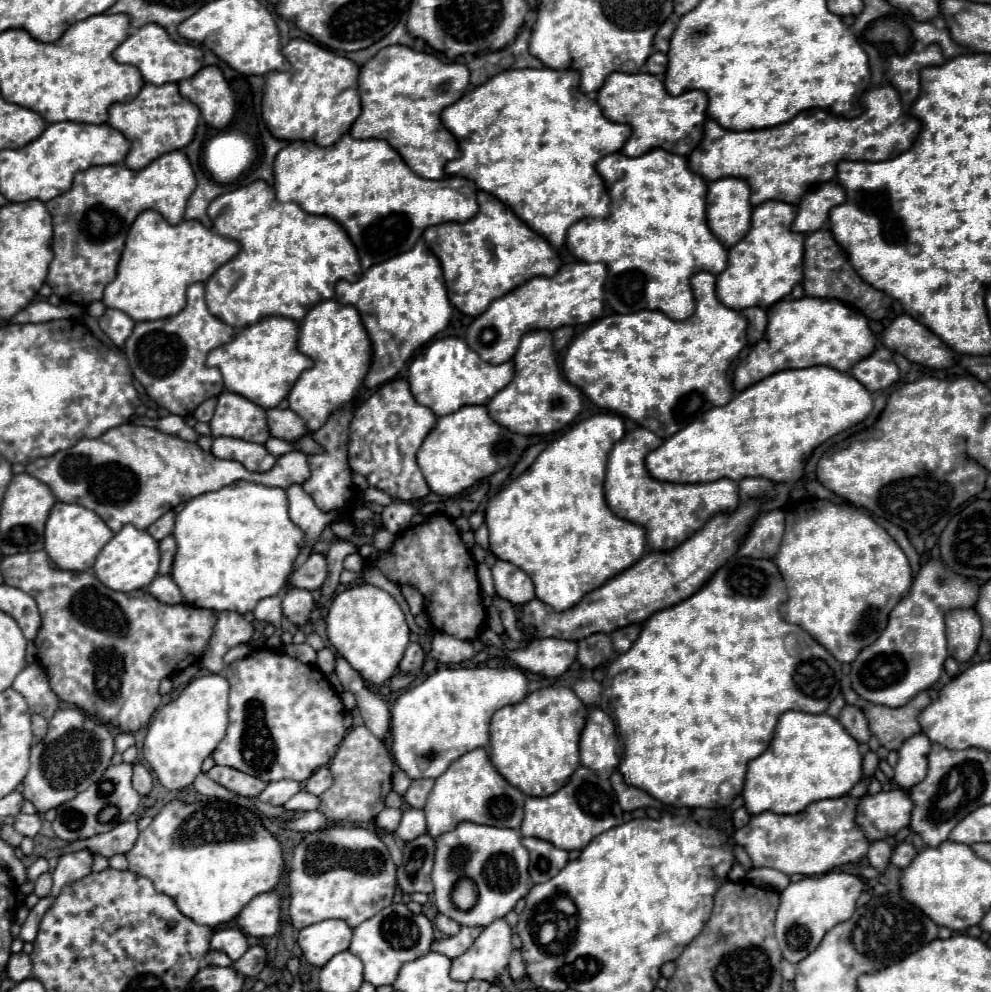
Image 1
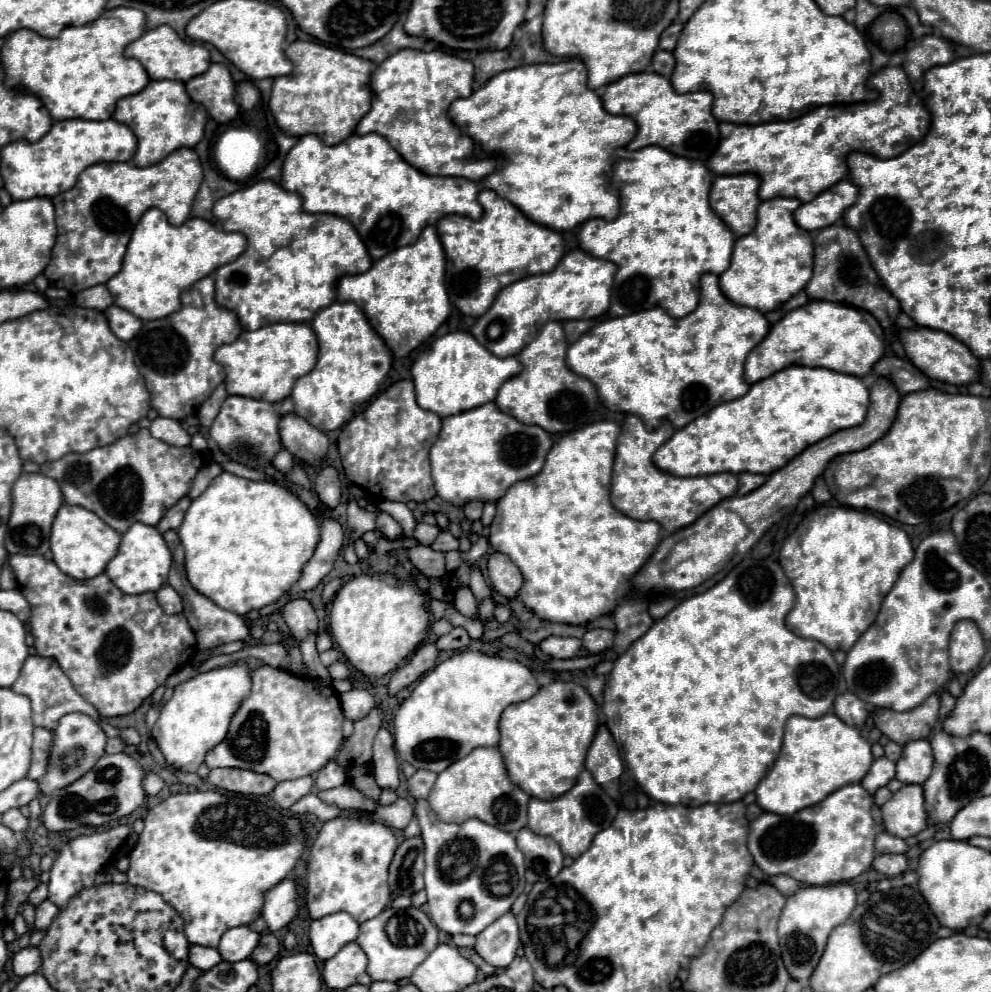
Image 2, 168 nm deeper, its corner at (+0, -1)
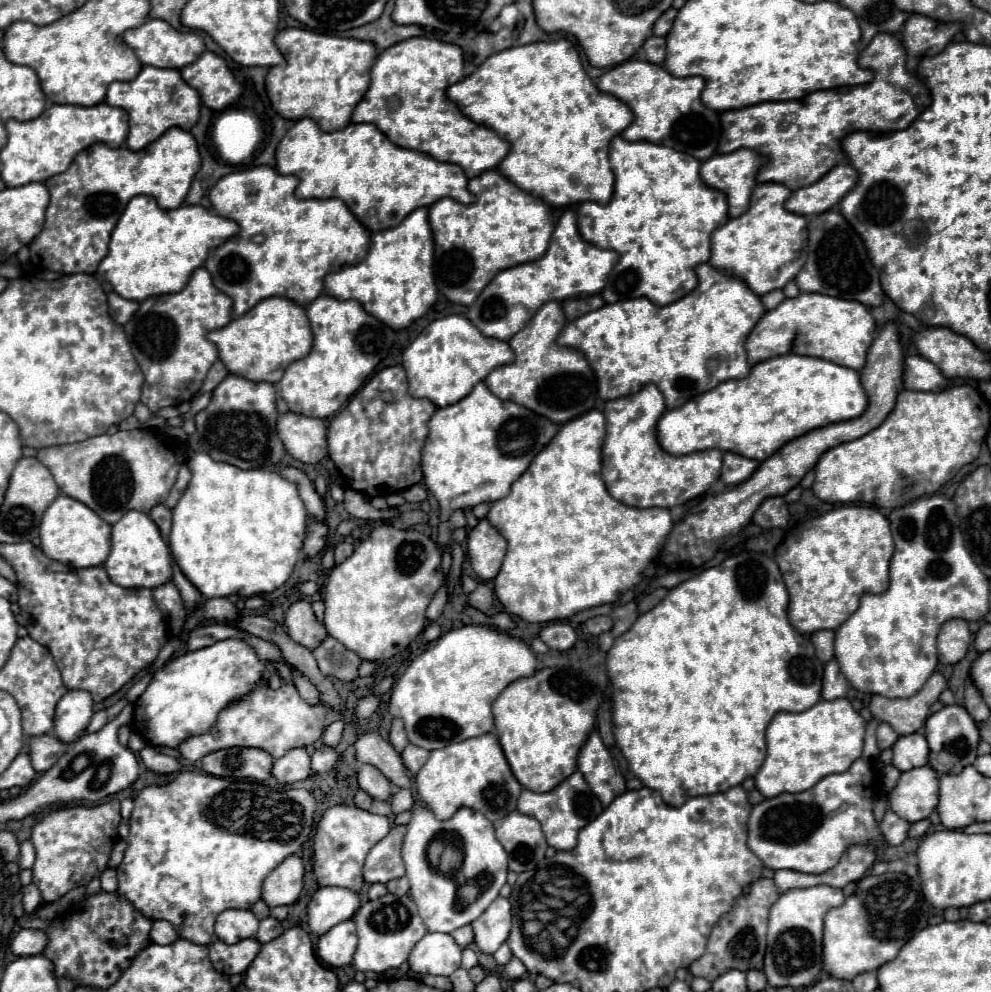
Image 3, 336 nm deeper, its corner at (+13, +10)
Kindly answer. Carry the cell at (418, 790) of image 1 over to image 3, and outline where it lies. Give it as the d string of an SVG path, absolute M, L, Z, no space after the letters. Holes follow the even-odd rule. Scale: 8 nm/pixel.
M407 745L405 751L401 753L401 757L403 757L405 767L411 771L411 775L417 775L419 767L423 767L423 763L429 757L429 751L421 749L421 747L415 747L415 745Z

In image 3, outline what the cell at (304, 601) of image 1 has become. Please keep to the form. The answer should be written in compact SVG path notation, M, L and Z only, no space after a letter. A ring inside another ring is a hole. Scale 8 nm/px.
M297 601L289 605L285 613L285 627L289 637L307 649L315 649L327 637L325 627L315 619L307 601Z

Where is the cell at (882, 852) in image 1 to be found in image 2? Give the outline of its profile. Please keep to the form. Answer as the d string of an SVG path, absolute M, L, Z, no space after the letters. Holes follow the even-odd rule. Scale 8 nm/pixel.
M880 832L876 836L876 854L882 854L882 852L908 852L908 844L898 836Z

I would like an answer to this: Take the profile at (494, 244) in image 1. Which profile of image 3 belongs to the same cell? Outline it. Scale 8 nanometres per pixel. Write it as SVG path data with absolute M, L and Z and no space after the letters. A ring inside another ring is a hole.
M497 169L485 171L483 175L477 175L469 181L469 191L475 195L475 201L471 205L461 205L455 199L441 199L429 207L429 225L435 239L435 281L437 289L451 301L459 305L471 305L483 287L501 271L507 267L515 267L521 263L529 263L535 259L541 259L547 251L553 219L551 209L541 199L521 191L511 181L507 181Z

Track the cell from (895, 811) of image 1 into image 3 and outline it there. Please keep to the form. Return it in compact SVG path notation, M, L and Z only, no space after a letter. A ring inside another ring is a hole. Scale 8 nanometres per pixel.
M917 767L901 773L895 789L889 793L889 809L909 823L927 819L937 807L939 779L931 767Z

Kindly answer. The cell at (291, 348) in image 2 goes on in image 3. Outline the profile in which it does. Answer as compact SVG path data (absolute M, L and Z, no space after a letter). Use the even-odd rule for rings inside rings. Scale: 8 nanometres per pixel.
M269 297L257 303L249 313L233 319L229 325L207 335L217 345L219 359L231 375L243 375L255 383L279 383L283 371L295 359L303 359L311 351L313 335L305 309L283 297Z

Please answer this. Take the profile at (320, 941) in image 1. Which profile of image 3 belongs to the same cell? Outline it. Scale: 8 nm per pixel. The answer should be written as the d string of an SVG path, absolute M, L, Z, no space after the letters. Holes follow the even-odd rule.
M343 887L319 889L307 905L307 925L317 937L325 935L335 923L343 923L359 909L359 895Z

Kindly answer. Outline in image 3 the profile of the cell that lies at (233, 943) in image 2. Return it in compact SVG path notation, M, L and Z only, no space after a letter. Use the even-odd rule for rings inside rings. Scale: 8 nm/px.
M227 909L215 921L215 935L223 943L239 943L251 939L257 933L259 921L251 911L245 909Z

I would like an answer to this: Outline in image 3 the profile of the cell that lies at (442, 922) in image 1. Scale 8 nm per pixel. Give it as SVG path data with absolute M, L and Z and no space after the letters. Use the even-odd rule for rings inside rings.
M465 925L465 927L459 927L451 933L451 937L461 945L461 947L467 947L471 941L473 941L473 931L471 931L471 925Z

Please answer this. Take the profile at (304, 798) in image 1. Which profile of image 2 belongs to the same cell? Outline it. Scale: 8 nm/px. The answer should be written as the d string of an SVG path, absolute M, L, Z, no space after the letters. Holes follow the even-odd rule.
M344 784L326 792L318 792L318 796L328 802L328 804L336 804L344 810L360 810L360 812L374 812L378 802L374 798L368 798L366 794L362 794L358 788L354 788L352 784Z

